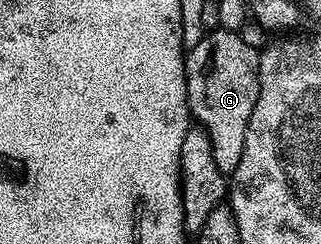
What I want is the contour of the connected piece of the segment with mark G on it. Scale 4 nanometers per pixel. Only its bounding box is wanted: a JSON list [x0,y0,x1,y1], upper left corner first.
[184,29,260,175]

